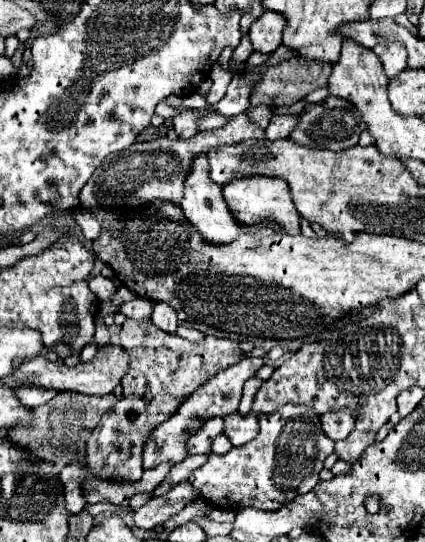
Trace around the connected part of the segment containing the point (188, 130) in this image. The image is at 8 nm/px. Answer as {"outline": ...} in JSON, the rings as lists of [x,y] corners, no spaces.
{"outline":[[[182,113],[174,117],[174,129],[180,139],[190,139],[194,133],[198,133],[196,129],[198,117],[202,117],[202,113]]]}

